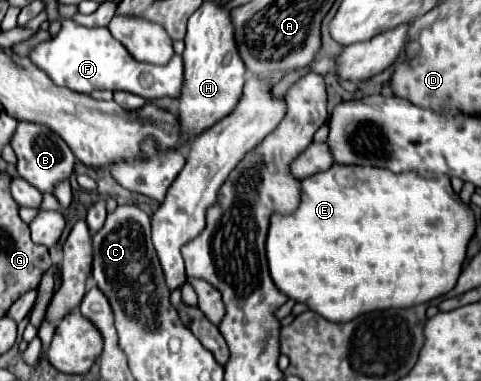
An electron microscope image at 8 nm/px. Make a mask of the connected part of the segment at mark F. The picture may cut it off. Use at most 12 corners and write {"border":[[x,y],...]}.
{"border":[[64,20],[28,56],[56,86],[178,98],[178,54],[136,62],[108,28]]}

